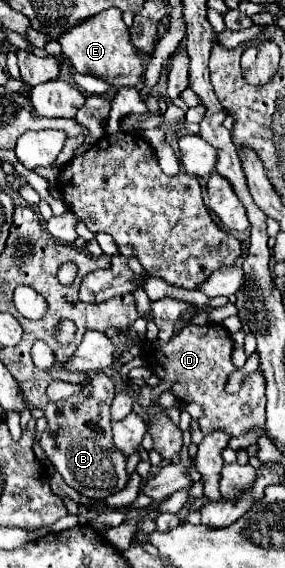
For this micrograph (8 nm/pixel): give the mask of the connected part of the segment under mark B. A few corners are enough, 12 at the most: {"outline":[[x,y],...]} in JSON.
{"outline":[[113,381],[49,403],[39,443],[89,499],[127,487]]}

